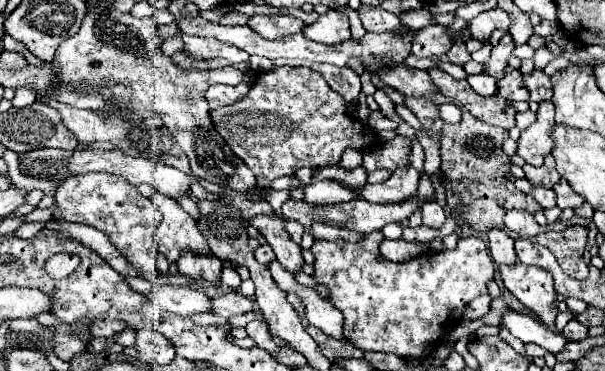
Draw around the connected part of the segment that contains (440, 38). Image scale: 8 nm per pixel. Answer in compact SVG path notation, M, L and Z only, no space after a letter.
M425 26L421 32L417 32L413 36L413 46L411 46L411 54L417 58L433 58L433 56L441 56L449 50L451 46L451 36L447 34L445 26Z

